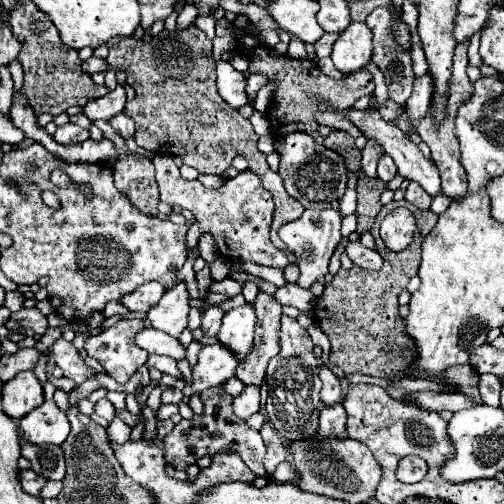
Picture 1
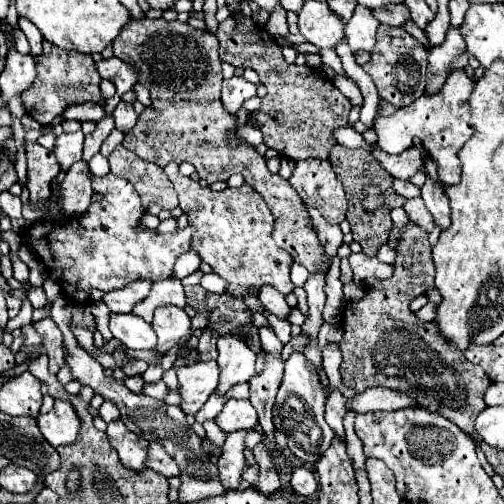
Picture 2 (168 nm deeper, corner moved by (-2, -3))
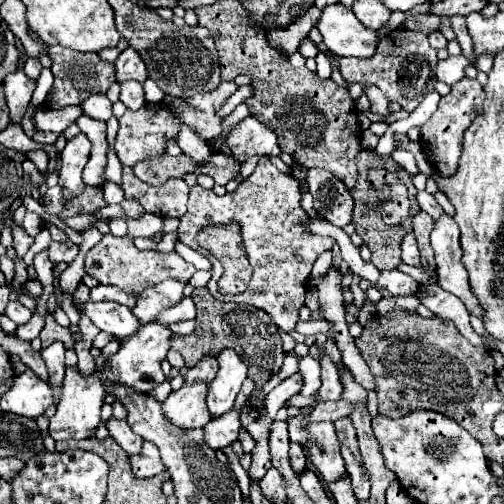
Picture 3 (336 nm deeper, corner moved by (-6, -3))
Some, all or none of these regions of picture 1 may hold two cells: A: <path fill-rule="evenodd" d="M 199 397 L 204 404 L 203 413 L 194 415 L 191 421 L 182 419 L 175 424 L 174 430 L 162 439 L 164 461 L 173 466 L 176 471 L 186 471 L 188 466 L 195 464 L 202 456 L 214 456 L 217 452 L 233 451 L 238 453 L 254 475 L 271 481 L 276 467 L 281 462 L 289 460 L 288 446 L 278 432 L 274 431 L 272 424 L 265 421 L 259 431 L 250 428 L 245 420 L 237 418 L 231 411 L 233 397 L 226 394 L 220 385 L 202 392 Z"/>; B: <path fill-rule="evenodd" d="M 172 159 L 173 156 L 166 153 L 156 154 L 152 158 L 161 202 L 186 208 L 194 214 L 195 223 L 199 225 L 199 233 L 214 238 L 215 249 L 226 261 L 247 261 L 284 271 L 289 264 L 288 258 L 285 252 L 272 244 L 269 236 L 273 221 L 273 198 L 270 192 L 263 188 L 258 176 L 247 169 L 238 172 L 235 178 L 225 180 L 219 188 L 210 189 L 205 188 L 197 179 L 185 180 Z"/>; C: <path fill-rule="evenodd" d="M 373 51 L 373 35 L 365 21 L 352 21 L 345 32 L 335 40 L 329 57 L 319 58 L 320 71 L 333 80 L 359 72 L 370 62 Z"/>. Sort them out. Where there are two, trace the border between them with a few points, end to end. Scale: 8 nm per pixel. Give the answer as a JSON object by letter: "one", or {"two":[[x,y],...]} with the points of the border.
{"A":{"two":[[259,431],[265,448],[262,462],[266,477]]},"B":"one","C":{"two":[[329,56],[333,65],[345,75]]}}

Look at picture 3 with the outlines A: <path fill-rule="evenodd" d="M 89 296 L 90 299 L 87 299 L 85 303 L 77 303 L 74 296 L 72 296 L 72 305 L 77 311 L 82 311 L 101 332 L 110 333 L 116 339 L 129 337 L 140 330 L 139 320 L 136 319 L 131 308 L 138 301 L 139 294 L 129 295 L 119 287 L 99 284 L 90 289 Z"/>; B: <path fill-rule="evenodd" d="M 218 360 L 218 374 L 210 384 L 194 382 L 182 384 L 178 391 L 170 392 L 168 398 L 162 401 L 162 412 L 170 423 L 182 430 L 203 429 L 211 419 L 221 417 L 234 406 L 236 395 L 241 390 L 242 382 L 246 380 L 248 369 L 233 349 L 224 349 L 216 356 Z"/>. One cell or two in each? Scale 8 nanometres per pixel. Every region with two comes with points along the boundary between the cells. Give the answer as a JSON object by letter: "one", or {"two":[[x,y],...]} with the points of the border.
{"A":{"two":[[90,299],[94,301],[110,300],[130,307]]},"B":{"two":[[209,384],[204,401],[211,418]]}}

